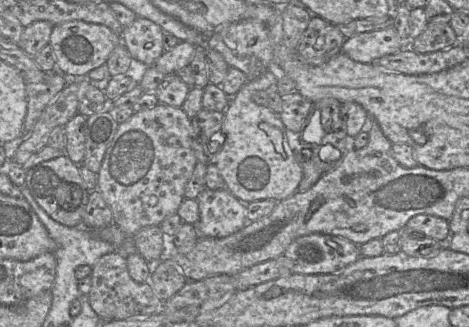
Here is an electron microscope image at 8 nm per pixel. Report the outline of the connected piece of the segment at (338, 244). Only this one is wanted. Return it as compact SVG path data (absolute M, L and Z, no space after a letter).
M323 233L296 238L283 255L292 262L292 273L301 274L335 273L361 257L356 243Z

